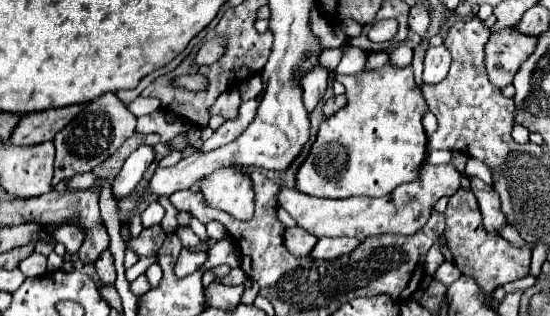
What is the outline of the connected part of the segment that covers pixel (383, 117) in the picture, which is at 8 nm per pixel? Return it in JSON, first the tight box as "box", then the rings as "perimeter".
{"box":[297,65,427,199],"perimeter":[[[385,65],[377,71],[337,75],[335,79],[347,89],[347,107],[321,123],[311,155],[297,173],[297,189],[301,193],[327,199],[347,199],[353,195],[383,197],[389,195],[397,185],[417,179],[427,151],[427,135],[421,125],[421,117],[427,111],[427,103],[421,95],[421,89],[415,85],[413,69],[397,69],[393,65]]]}

